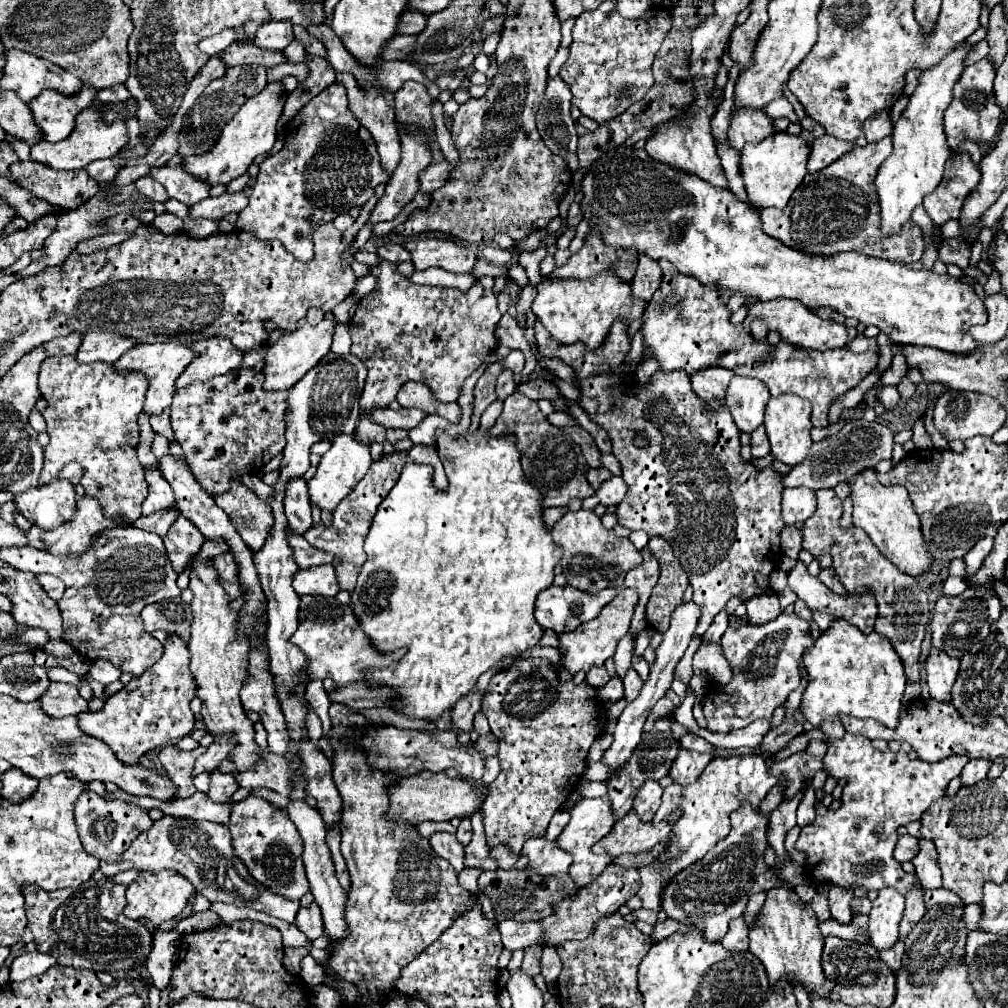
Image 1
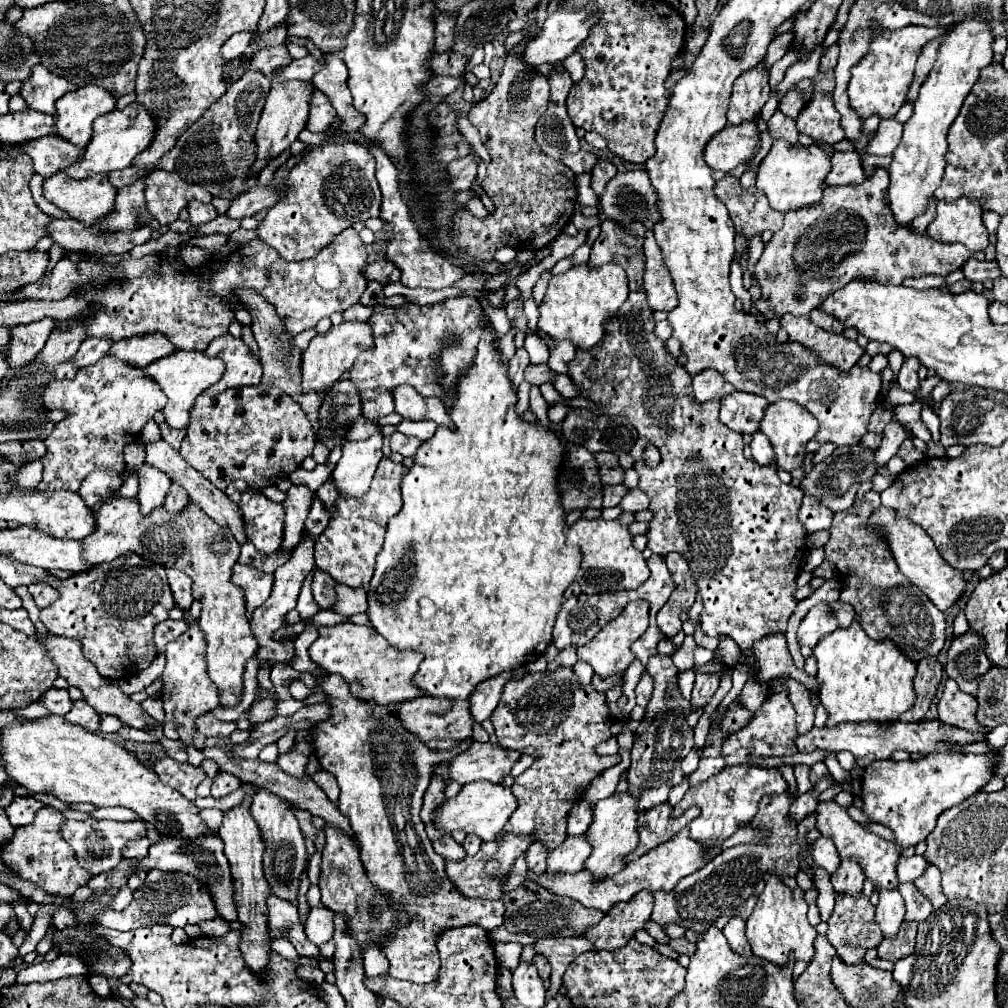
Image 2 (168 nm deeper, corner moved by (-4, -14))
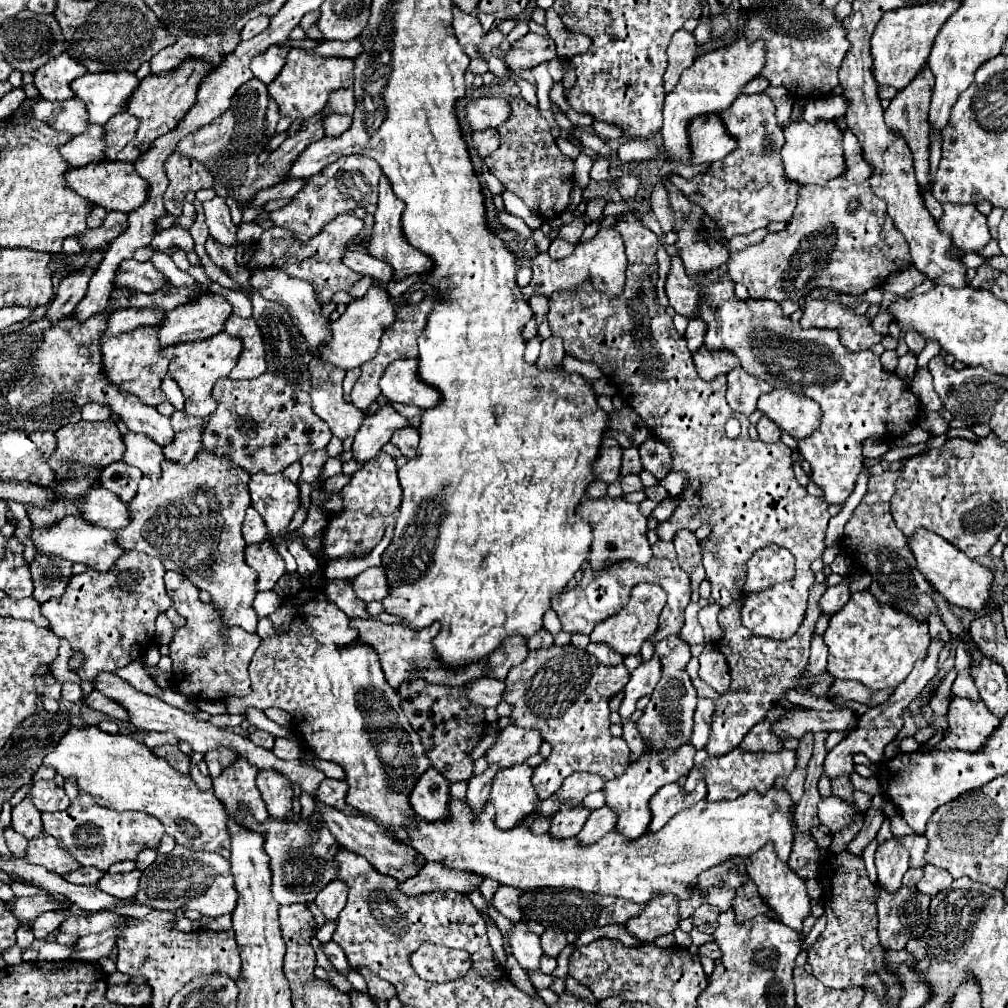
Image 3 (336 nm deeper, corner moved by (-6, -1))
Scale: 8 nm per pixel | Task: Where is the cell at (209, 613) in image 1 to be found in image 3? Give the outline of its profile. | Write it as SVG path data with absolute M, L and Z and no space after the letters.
M199 451L197 457L187 467L165 461L163 477L159 483L153 485L147 477L139 481L135 497L127 503L127 509L131 513L131 523L127 527L121 527L121 531L117 531L115 535L119 535L119 545L123 549L135 549L147 555L155 555L163 561L165 569L183 573L197 589L207 591L211 595L213 607L221 615L221 625L225 629L243 627L247 633L255 633L259 623L259 617L253 609L253 599L257 593L255 591L257 573L243 559L243 549L247 543L241 535L245 509L251 505L247 483L249 483L247 471L207 451Z

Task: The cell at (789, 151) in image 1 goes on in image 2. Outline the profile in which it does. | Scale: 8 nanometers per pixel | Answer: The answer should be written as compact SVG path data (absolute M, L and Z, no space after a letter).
M775 140L769 154L761 160L757 172L757 188L761 188L771 208L789 212L809 204L815 204L823 196L823 180L831 172L831 154L821 146L803 146L799 142L791 144L787 140Z

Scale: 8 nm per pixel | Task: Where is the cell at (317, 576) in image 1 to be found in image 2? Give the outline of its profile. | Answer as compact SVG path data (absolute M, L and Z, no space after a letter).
M337 584L337 604L333 606L333 610L345 616L367 612L367 590Z

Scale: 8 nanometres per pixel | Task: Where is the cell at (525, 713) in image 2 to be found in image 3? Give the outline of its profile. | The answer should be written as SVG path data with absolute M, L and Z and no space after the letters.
M551 645L549 649L539 649L531 651L527 659L513 667L505 679L505 691L503 691L503 701L513 705L511 709L511 723L517 727L527 727L527 729L537 729L541 737L551 745L551 755L533 769L533 787L537 791L539 799L547 799L551 793L555 793L563 779L569 777L571 773L577 771L587 771L587 773L597 773L603 775L605 779L615 779L623 775L623 771L629 765L629 747L623 737L615 739L609 733L609 699L621 691L629 681L629 673L623 665L615 667L603 667L597 663L595 657L591 657L587 651L581 651L573 645L567 647L557 647Z

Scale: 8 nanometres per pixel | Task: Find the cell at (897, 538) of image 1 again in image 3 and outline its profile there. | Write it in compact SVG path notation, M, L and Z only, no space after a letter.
M919 527L919 531L915 531L915 535L911 535L907 545L909 545L911 553L915 555L917 569L947 599L949 605L959 605L959 607L979 611L987 603L989 593L991 593L991 581L993 581L993 573L989 569L975 563L963 551L959 551L957 547L947 543L943 537L931 533L923 527Z

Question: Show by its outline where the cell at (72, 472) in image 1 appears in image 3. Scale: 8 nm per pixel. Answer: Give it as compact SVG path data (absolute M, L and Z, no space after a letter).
M115 461L107 467L103 467L99 483L101 483L101 487L119 495L119 499L129 501L129 499L133 499L133 495L137 491L139 479L141 479L141 471L137 467L131 467L123 461Z

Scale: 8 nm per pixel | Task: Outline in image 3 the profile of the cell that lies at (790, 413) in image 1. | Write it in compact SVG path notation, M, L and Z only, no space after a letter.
M773 389L771 393L761 395L757 407L795 441L807 439L821 423L819 405L813 399L797 395L789 389Z

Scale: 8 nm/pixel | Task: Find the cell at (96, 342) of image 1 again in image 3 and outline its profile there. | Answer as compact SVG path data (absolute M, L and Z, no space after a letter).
M205 295L195 303L179 305L165 313L163 323L157 325L157 339L161 347L183 341L199 341L223 331L231 305L221 295Z

